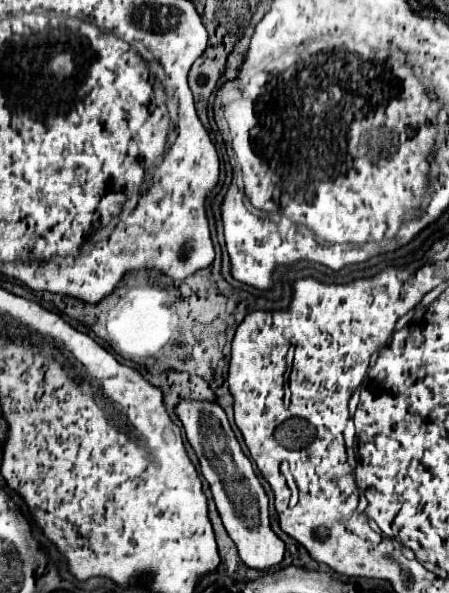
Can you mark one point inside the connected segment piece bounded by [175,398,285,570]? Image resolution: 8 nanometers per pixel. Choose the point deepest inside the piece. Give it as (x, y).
(238, 494)

